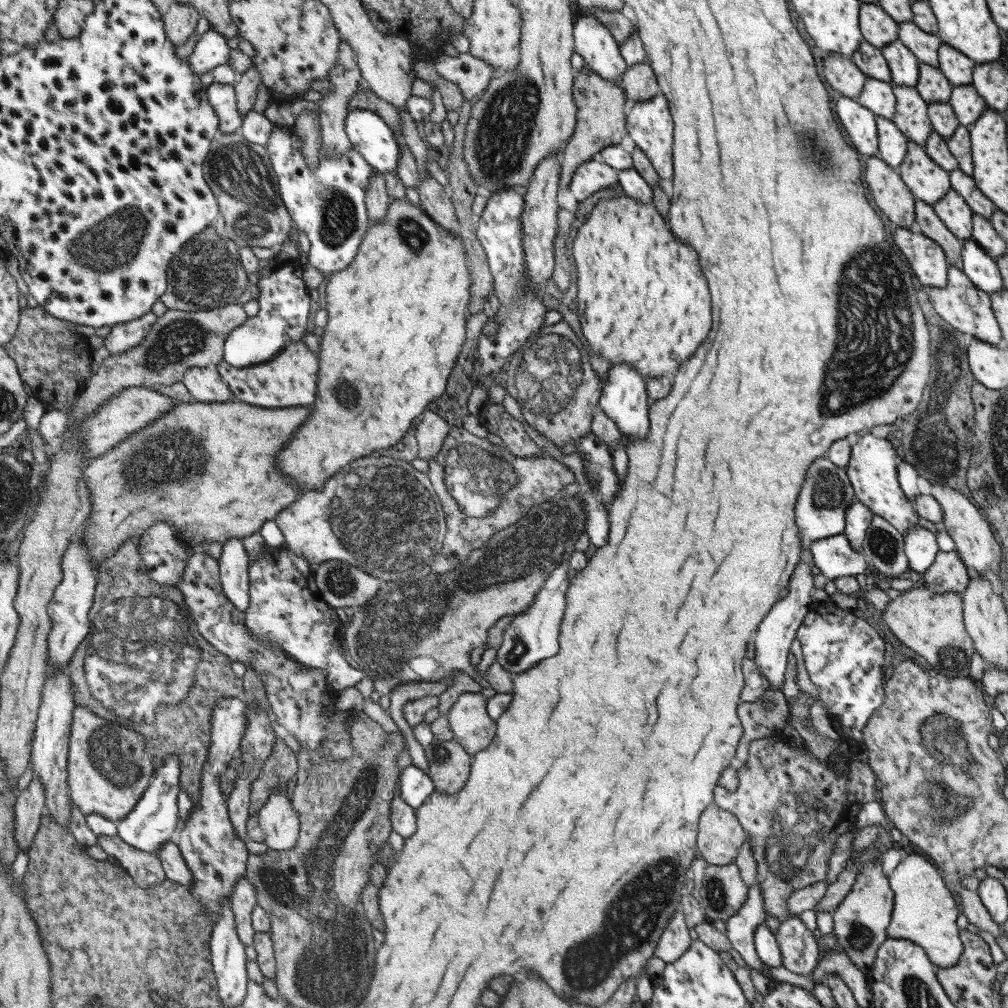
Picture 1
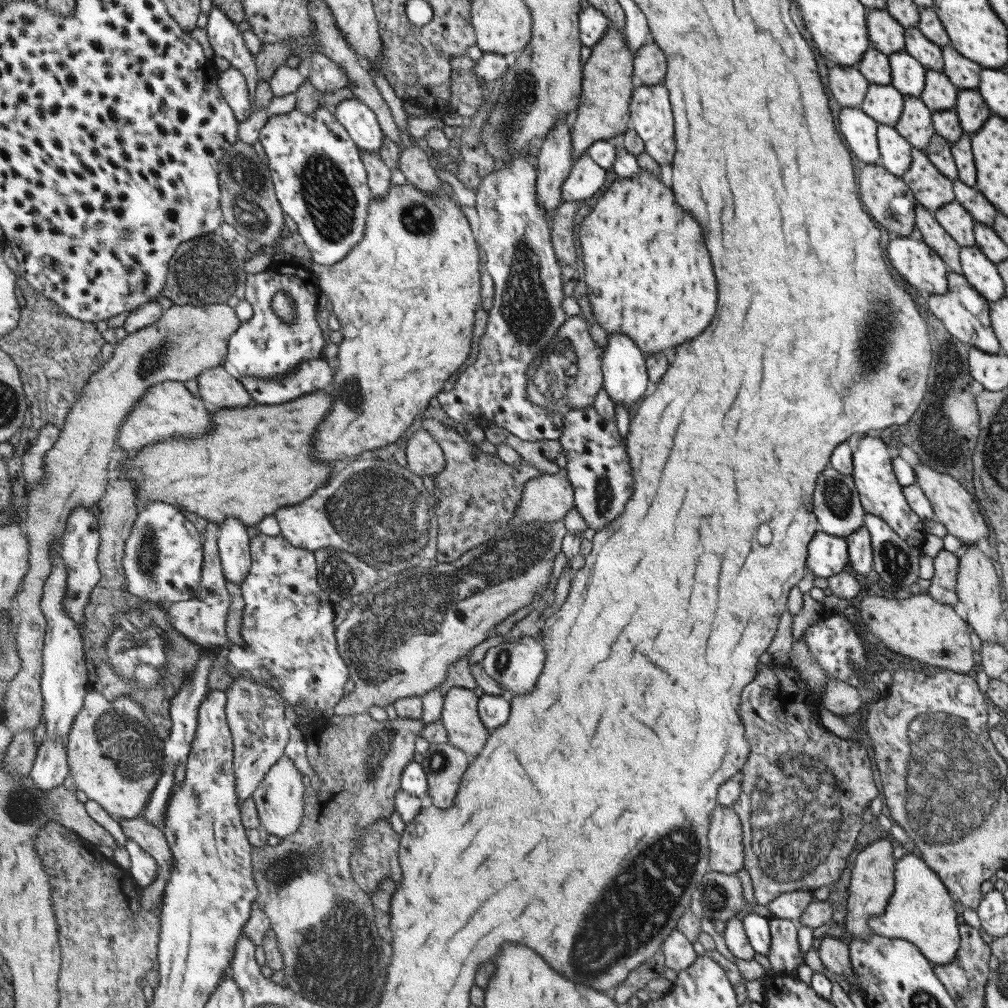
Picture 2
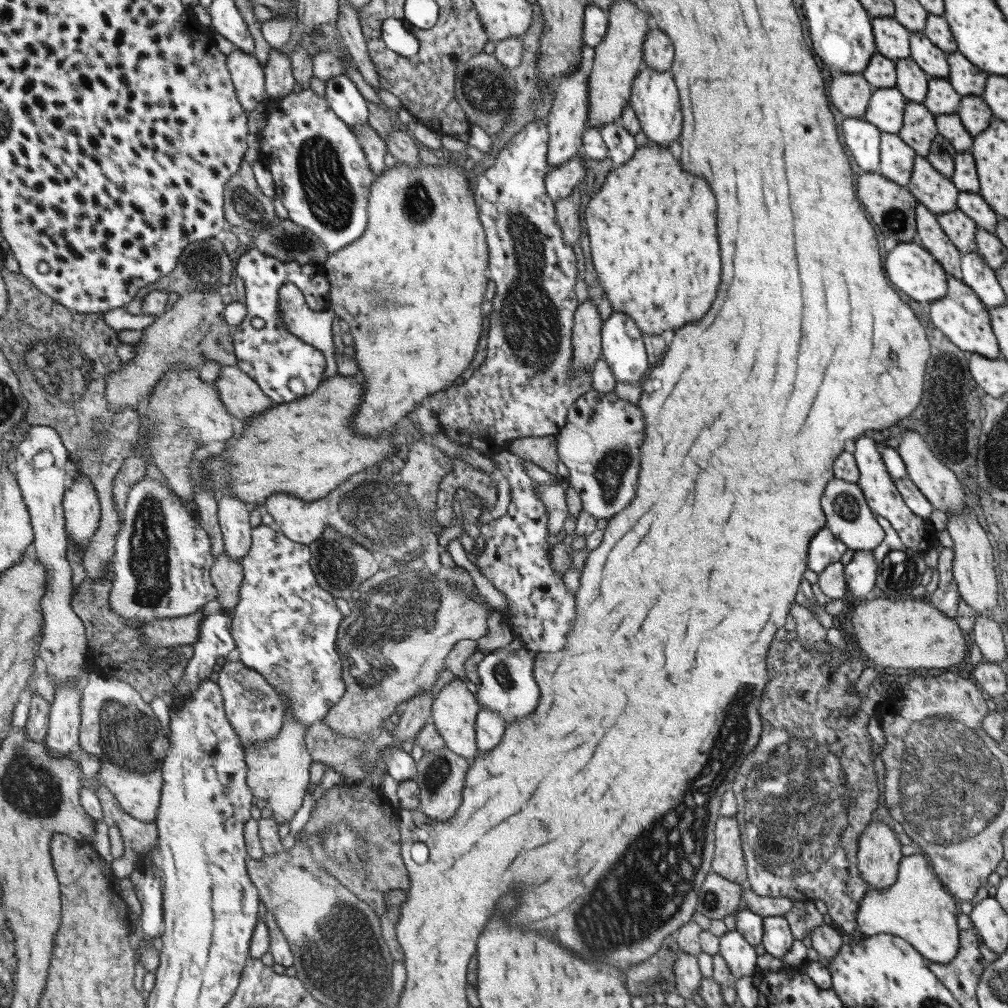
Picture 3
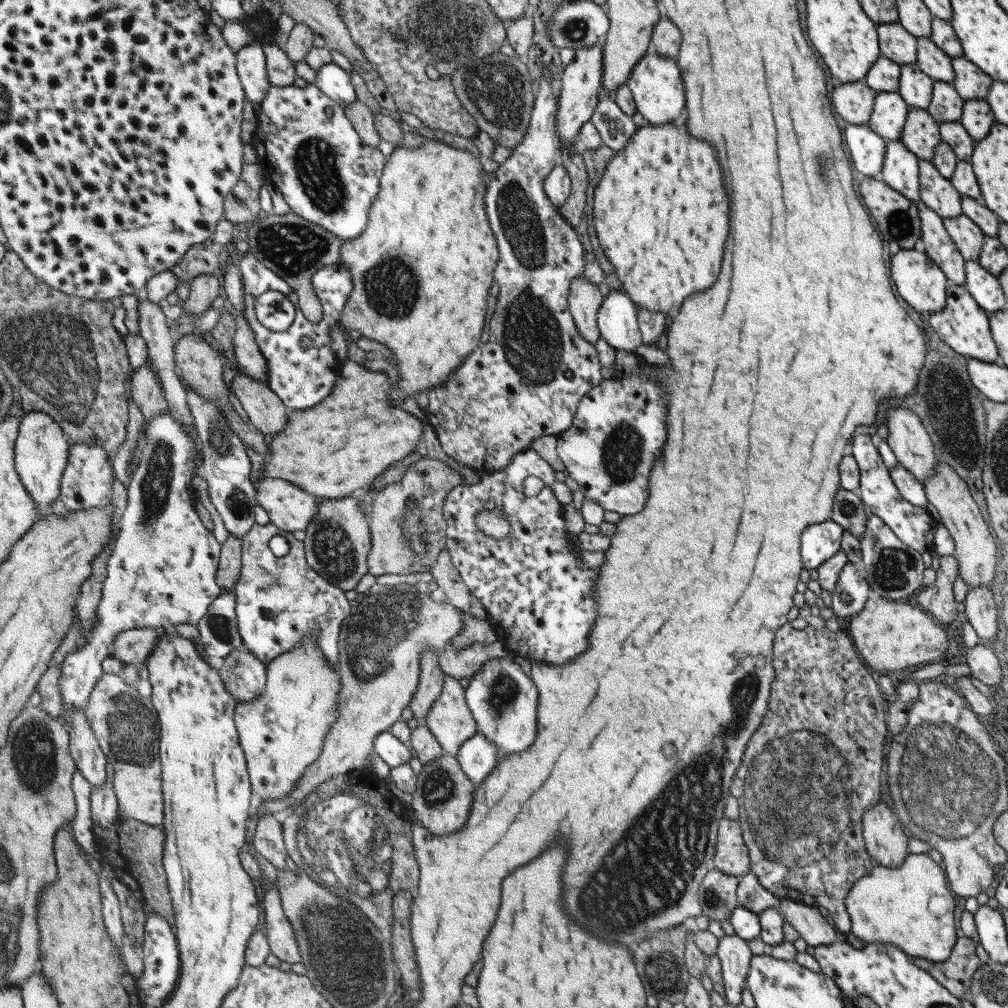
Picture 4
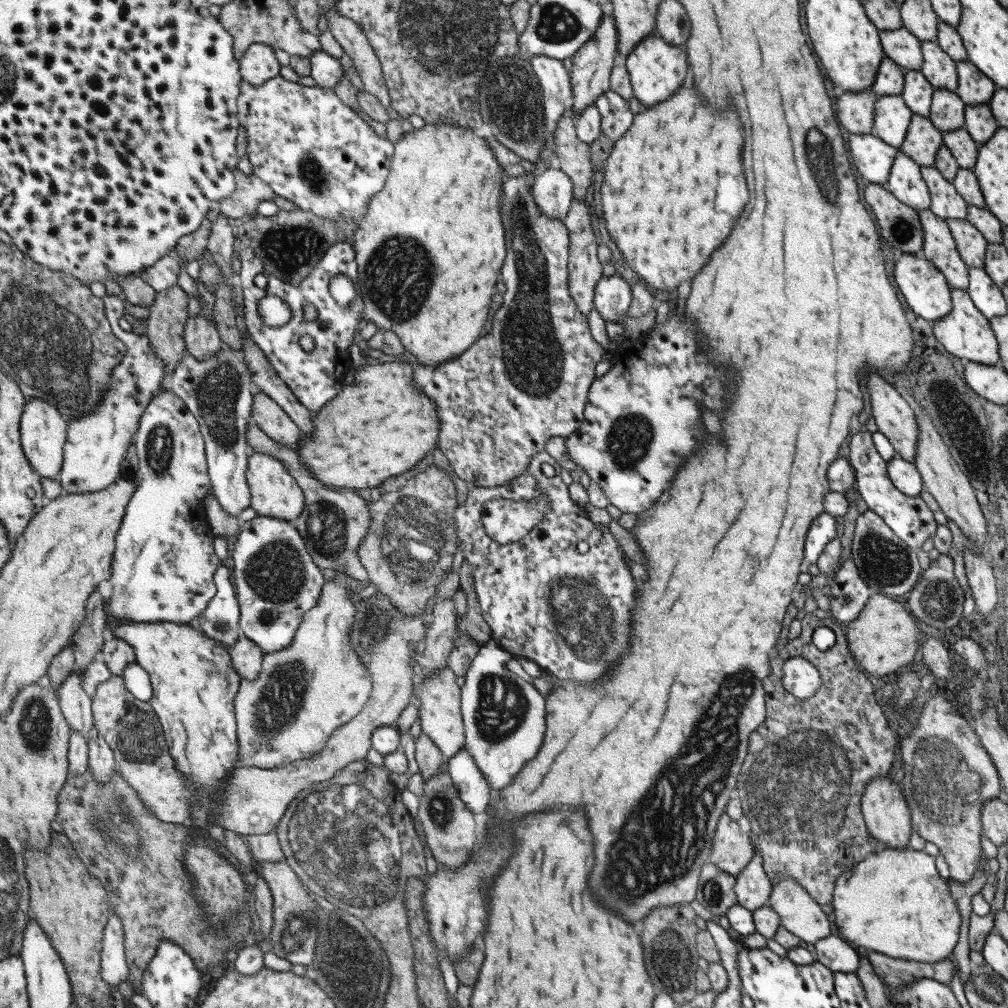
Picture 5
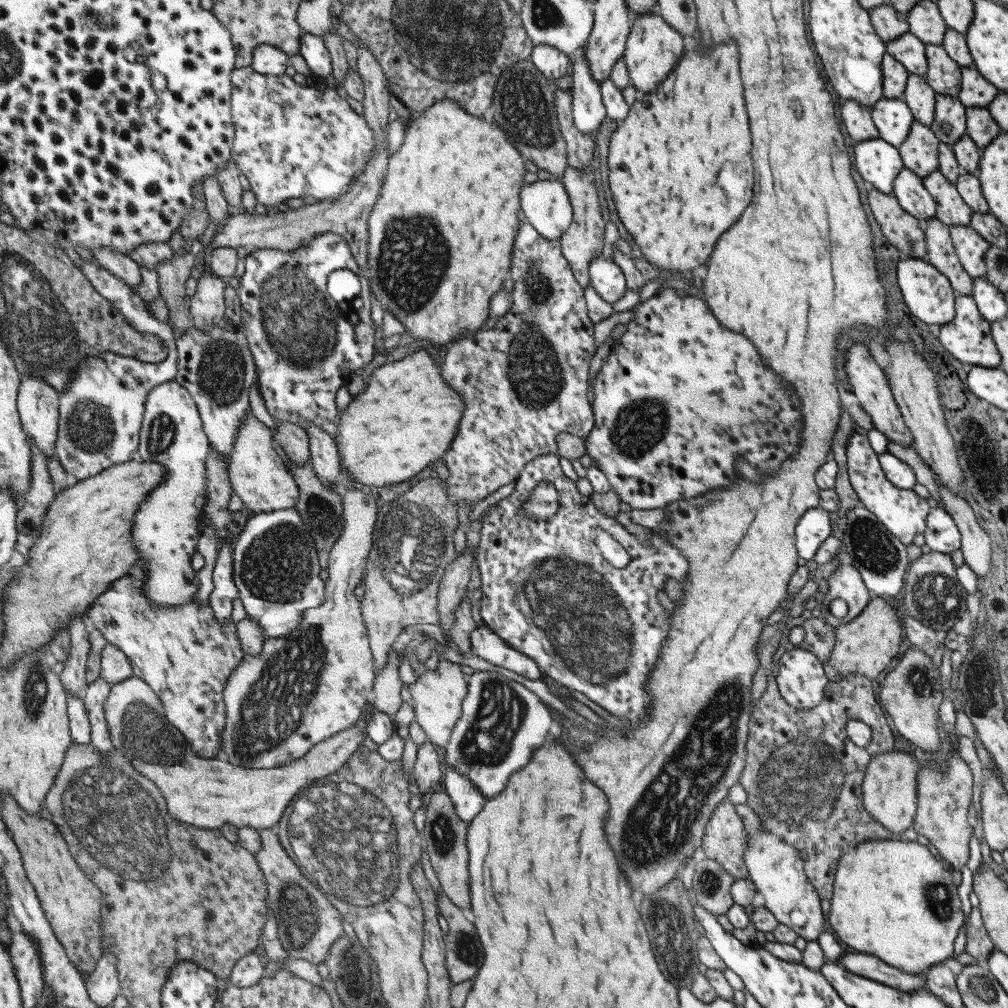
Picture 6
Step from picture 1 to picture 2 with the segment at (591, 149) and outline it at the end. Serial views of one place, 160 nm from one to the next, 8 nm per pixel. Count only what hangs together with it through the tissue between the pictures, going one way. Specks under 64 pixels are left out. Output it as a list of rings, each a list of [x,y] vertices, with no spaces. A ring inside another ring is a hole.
[[[607,28],[599,42],[591,48],[587,61],[582,65],[580,95],[577,115],[570,132],[572,156],[579,158],[580,152],[596,140],[617,141],[629,128],[629,103],[634,54],[628,49],[620,30]]]

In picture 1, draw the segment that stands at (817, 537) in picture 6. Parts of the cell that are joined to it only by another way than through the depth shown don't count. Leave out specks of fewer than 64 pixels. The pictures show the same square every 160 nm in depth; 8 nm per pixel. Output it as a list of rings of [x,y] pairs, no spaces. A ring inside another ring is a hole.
[[[843,533],[810,542],[808,548],[813,566],[827,579],[861,574],[866,567],[867,559],[852,549]]]

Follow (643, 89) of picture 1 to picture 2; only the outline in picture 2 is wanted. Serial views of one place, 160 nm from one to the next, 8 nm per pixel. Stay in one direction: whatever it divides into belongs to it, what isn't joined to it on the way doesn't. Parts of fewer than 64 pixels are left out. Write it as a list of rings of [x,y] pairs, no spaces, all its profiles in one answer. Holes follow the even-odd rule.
[[[648,40],[634,52],[632,77],[641,85],[654,85],[663,80],[666,71],[665,55]]]

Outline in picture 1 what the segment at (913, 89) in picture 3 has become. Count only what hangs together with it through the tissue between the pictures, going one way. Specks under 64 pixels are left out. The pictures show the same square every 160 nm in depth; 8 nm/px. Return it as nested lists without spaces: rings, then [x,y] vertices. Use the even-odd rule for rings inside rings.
[[[899,39],[892,40],[887,46],[880,48],[880,51],[889,67],[893,83],[911,87],[917,84],[919,62]]]

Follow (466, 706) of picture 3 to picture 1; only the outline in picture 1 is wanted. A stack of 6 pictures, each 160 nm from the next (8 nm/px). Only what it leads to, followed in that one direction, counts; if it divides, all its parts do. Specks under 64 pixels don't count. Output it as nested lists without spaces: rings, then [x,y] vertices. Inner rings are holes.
[[[464,692],[457,697],[445,715],[453,740],[473,757],[494,738],[495,723],[488,717],[486,701],[480,693]]]

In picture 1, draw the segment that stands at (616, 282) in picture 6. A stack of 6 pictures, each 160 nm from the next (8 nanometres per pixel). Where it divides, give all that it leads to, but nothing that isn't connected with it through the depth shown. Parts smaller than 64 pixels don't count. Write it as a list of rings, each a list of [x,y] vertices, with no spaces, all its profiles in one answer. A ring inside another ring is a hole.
[[[617,363],[608,368],[607,380],[601,385],[597,404],[601,412],[615,423],[625,441],[643,440],[643,437],[647,436],[649,404],[645,383],[627,363]]]

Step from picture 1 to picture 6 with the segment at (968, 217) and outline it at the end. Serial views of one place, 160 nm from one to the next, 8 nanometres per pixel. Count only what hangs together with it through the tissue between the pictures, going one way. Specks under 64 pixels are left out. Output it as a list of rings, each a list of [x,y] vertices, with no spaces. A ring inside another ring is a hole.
[[[948,226],[950,239],[963,270],[973,279],[986,276],[984,256],[990,244],[969,226]]]

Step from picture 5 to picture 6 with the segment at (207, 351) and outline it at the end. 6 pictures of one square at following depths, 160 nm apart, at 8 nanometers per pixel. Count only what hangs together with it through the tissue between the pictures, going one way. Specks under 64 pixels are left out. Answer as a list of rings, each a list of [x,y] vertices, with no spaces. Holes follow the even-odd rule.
[[[207,272],[198,280],[198,291],[190,299],[190,312],[193,326],[207,330],[213,325],[223,324],[225,316],[225,288],[227,279],[221,275]]]

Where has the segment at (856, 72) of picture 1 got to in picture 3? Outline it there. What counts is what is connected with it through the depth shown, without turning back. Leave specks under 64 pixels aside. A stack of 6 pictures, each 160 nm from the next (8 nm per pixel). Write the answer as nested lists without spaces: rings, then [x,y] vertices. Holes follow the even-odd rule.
[[[835,73],[829,83],[829,100],[843,116],[862,118],[872,91],[862,73]]]

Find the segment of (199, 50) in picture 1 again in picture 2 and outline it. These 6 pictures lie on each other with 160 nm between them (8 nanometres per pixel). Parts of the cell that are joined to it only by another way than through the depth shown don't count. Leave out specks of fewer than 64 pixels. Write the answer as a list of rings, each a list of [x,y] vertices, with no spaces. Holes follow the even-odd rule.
[[[213,6],[209,17],[206,31],[214,54],[226,58],[235,68],[241,69],[246,74],[248,83],[254,88],[260,80],[257,57],[247,48],[239,26],[219,7]]]

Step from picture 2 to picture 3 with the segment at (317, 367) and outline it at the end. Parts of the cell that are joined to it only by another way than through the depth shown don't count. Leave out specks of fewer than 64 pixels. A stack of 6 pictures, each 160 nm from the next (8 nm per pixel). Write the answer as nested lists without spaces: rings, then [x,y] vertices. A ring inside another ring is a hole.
[[[293,283],[281,287],[279,308],[284,325],[326,356],[328,365],[323,380],[338,376],[337,348],[333,340],[336,312],[332,308],[321,312],[309,308],[303,291]]]

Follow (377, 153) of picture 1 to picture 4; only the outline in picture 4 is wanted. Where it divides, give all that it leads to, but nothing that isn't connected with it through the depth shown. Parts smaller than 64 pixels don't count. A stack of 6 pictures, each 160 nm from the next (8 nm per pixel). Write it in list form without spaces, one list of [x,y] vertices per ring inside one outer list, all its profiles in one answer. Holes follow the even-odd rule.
[[[324,64],[317,73],[315,84],[325,91],[342,108],[355,100],[356,94],[350,81],[350,74],[337,64]]]

